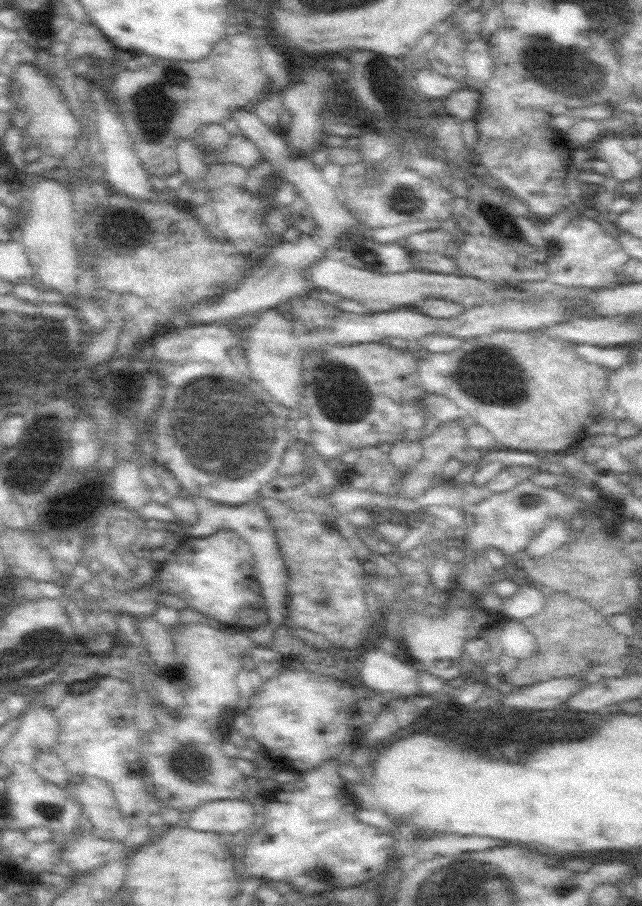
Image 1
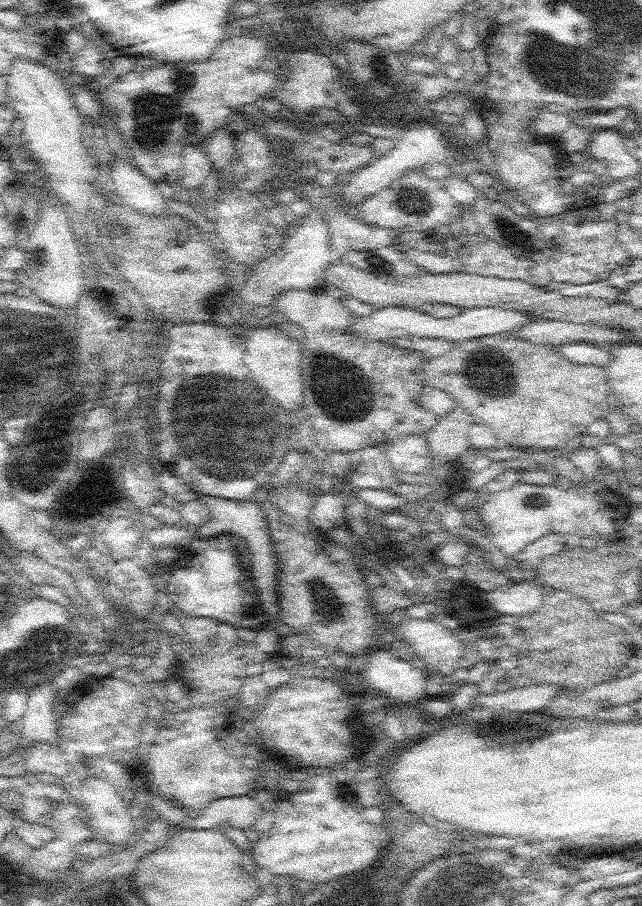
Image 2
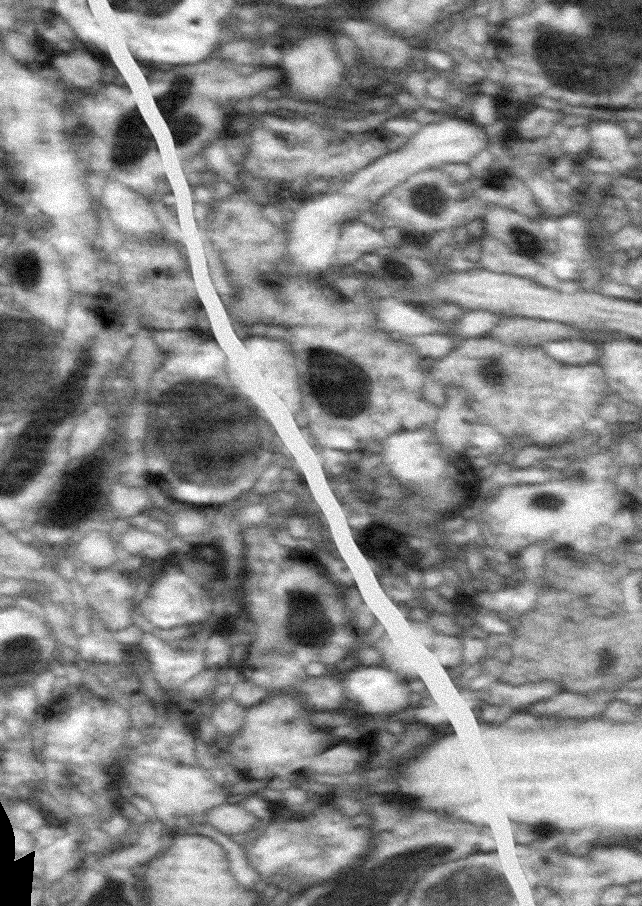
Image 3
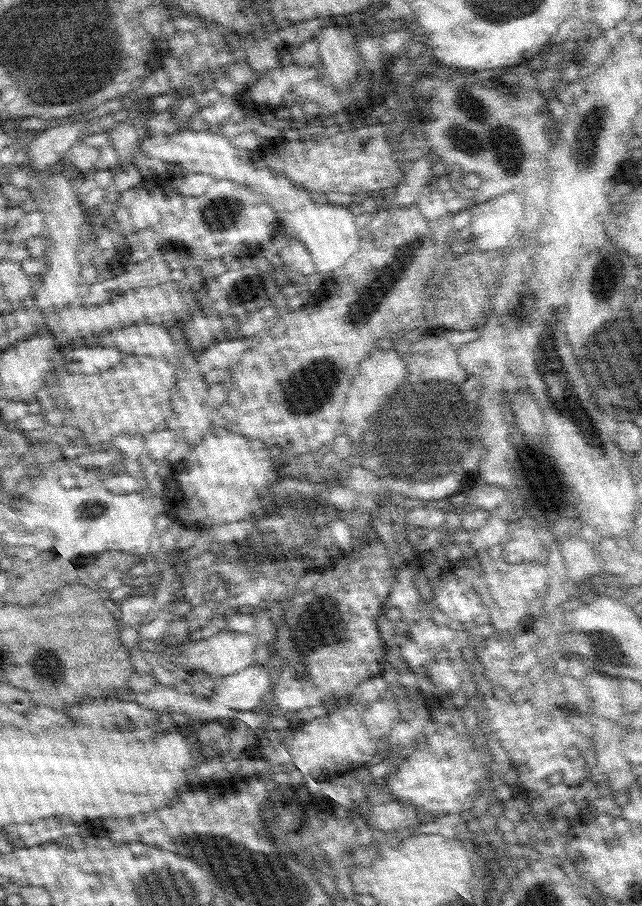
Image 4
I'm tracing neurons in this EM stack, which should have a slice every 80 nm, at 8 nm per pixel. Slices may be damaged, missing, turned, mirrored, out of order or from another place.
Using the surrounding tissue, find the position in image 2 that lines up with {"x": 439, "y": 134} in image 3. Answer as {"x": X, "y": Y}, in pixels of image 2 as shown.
{"x": 430, "y": 140}

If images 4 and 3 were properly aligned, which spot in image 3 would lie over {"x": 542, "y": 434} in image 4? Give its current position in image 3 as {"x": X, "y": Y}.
{"x": 87, "y": 436}

